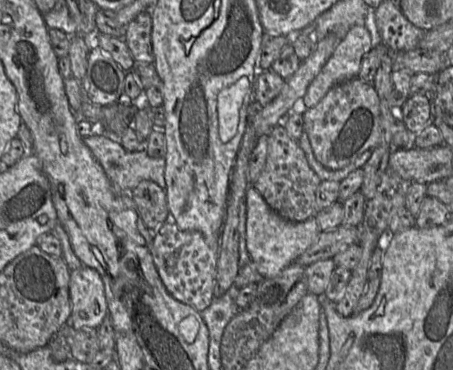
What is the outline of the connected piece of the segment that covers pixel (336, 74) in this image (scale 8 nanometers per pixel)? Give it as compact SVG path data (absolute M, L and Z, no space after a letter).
M352 26L309 85L300 106L309 109L315 106L332 87L357 78L362 60L371 49L372 38L368 29L365 26Z

